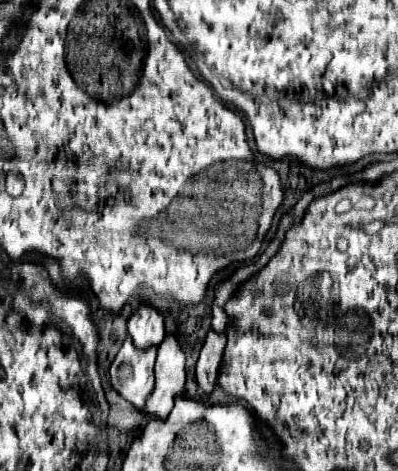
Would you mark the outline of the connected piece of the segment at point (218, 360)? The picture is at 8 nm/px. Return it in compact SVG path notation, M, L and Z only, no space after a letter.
M209 330L205 344L199 352L199 360L197 360L197 384L201 388L201 392L205 396L211 396L217 378L221 374L223 368L223 352L225 352L225 334L217 334L213 330Z

